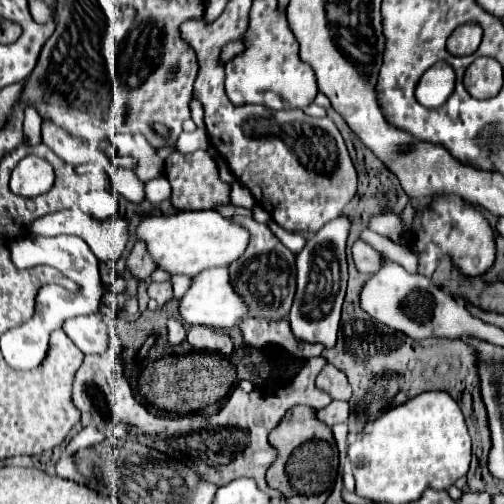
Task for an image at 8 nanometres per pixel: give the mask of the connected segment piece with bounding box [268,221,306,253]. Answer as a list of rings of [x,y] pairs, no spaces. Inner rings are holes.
[[[272,221],[268,227],[270,227],[286,245],[290,245],[290,249],[292,249],[294,253],[300,253],[300,251],[304,249],[306,239],[304,239],[300,233],[290,233],[290,231],[286,231],[286,229],[278,229],[278,231],[276,231],[276,223],[274,223],[274,221]]]

